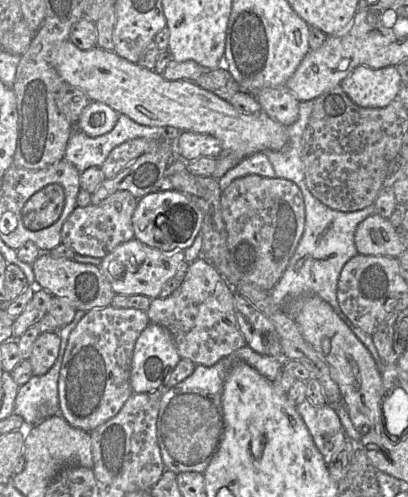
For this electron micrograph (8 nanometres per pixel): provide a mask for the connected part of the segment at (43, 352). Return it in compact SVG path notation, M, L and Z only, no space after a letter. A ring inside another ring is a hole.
M43 332L33 343L32 353L29 361L32 366L33 375L43 375L55 363L61 344L58 332Z

